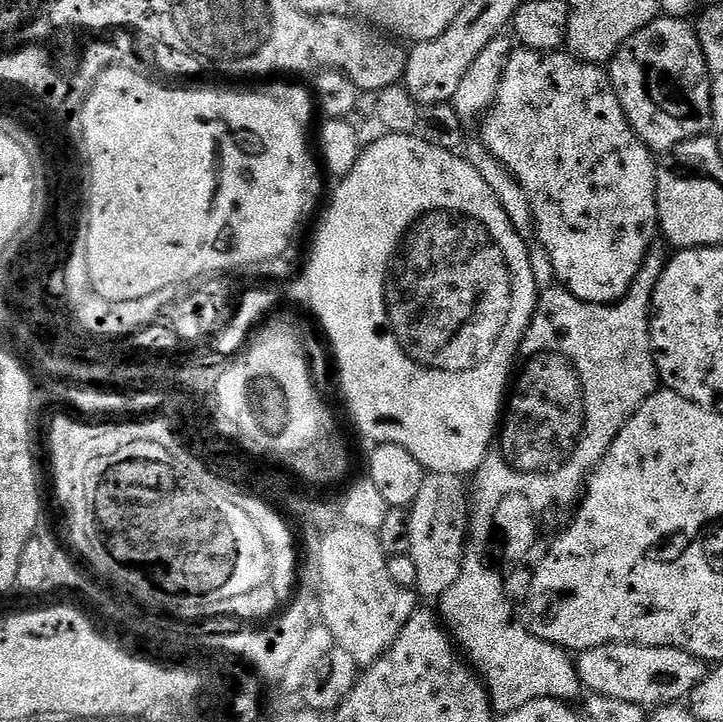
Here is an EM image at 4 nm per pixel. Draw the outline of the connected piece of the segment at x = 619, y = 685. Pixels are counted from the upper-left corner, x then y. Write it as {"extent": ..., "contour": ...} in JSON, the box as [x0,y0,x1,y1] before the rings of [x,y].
{"extent":[575,644,706,706],"contour":[[[603,644],[597,648],[587,648],[575,657],[576,672],[583,687],[589,693],[597,692],[606,698],[618,698],[622,702],[634,702],[641,706],[667,706],[691,697],[691,694],[704,681],[706,675],[705,661],[689,652],[677,648],[651,648],[641,644]]]}

